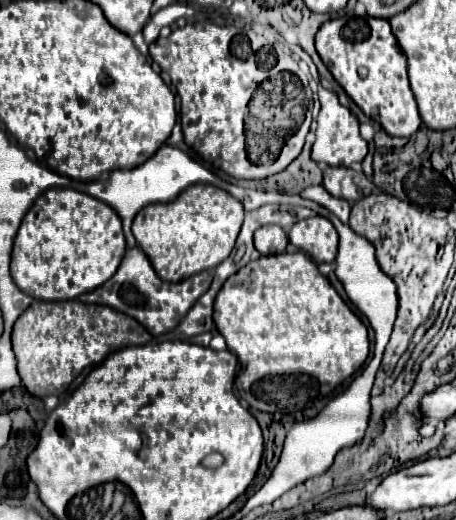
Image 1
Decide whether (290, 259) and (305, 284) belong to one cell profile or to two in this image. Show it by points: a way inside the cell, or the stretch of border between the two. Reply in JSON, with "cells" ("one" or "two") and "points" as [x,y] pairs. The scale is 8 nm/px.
{"cells":"one","points":[[298,261],[296,286]]}

